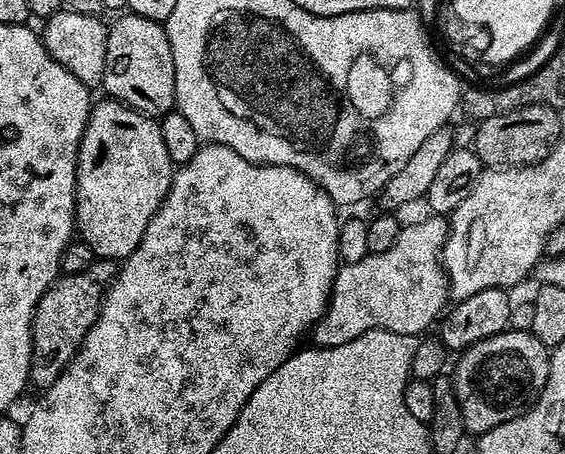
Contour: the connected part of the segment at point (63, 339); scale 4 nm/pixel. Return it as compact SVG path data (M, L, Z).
M96 257L89 267L82 269L82 273L61 274L46 289L32 318L32 368L28 378L33 388L43 389L58 381L68 362L75 357L86 333L90 333L104 303L104 294L117 274L118 267L113 260Z

